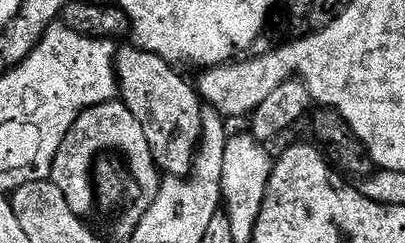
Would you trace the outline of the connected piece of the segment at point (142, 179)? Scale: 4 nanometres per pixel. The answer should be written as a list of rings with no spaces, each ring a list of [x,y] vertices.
[[[120,100],[103,102],[80,113],[78,120],[69,128],[68,134],[62,140],[52,161],[50,180],[58,188],[62,188],[62,196],[70,204],[73,212],[79,216],[87,216],[86,214],[92,210],[94,167],[98,159],[109,152],[122,156],[131,181],[133,178],[148,196],[154,195],[160,187],[162,171],[156,165],[150,140],[146,140],[146,132],[142,132],[142,124],[134,116],[134,112],[130,112],[130,108],[126,108]]]

